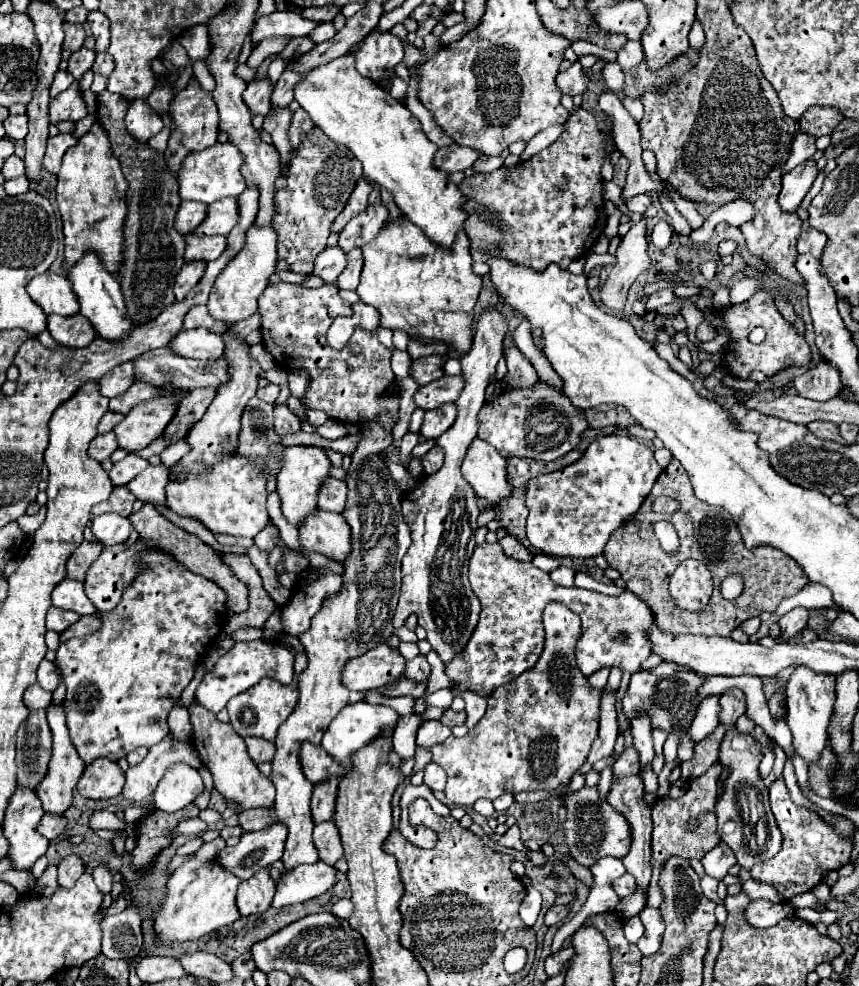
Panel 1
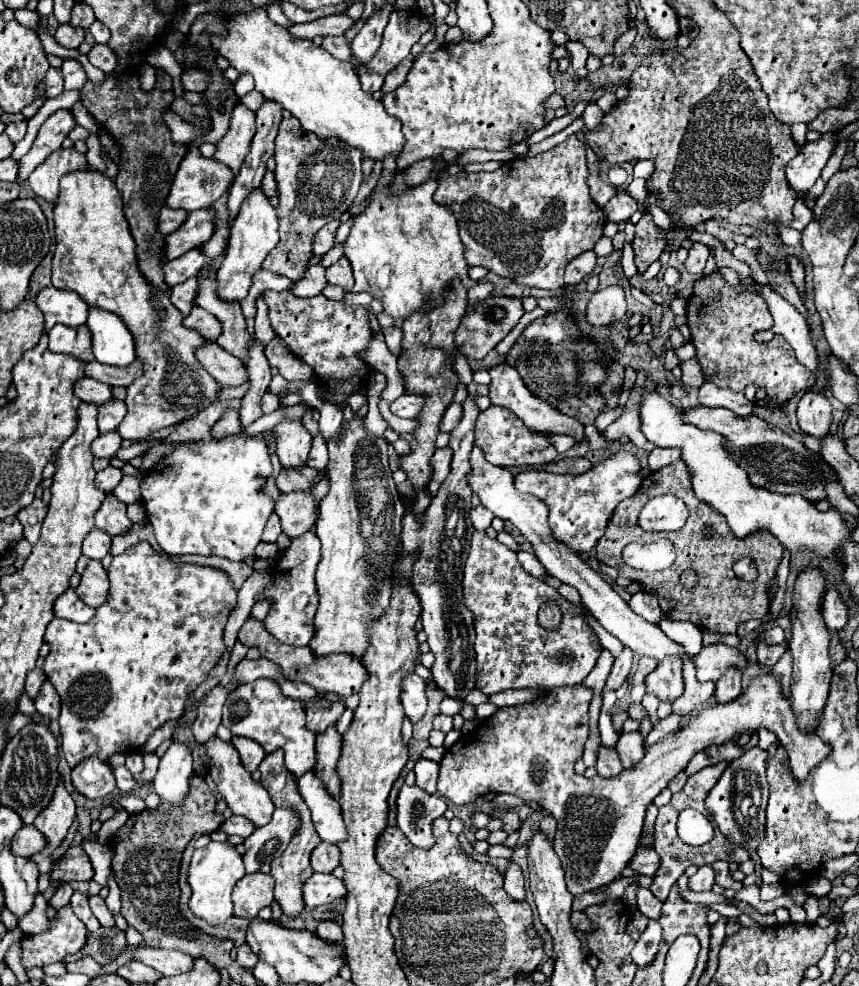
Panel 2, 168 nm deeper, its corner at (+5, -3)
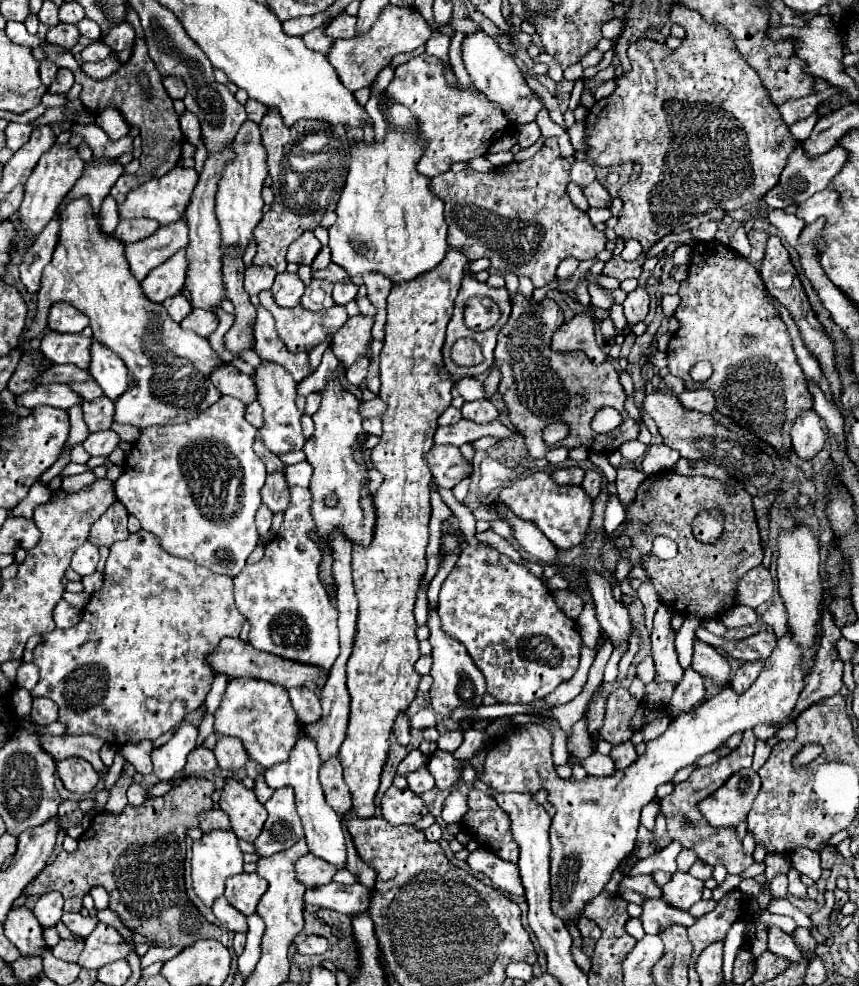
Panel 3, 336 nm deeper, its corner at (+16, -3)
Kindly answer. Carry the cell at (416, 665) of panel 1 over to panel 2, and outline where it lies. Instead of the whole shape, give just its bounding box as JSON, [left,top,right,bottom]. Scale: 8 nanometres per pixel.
[401,672,427,722]

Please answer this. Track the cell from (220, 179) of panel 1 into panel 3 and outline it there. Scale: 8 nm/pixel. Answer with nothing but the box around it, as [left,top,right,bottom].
[118,166,198,226]

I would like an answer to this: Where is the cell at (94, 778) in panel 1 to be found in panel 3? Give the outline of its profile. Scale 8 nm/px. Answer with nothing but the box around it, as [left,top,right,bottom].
[56,758,100,794]

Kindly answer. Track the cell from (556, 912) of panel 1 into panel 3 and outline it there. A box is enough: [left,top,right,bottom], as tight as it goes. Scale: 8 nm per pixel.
[578,918,602,940]

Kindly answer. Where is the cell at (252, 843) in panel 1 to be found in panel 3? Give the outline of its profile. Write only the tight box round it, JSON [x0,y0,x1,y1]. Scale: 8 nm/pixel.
[254,786,304,856]

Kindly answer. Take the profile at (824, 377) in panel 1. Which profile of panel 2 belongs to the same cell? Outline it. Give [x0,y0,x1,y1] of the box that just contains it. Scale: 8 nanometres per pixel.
[797,390,831,438]

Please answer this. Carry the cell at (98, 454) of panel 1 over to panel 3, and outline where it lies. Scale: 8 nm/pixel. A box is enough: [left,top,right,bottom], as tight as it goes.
[84,430,120,456]

